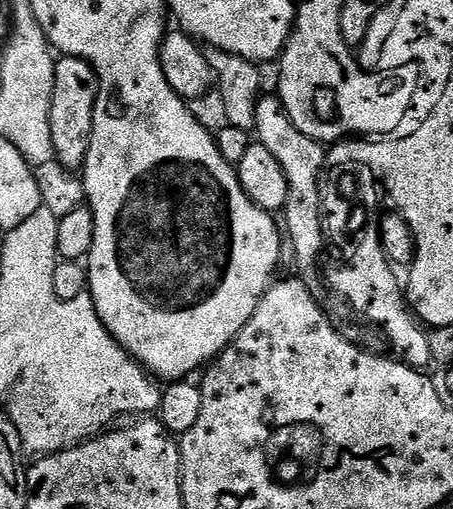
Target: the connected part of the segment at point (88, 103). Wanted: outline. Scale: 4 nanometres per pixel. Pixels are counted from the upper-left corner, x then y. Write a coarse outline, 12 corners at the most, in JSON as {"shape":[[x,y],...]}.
{"shape":[[84,59],[55,64],[57,160],[78,172],[93,137],[99,78]]}

